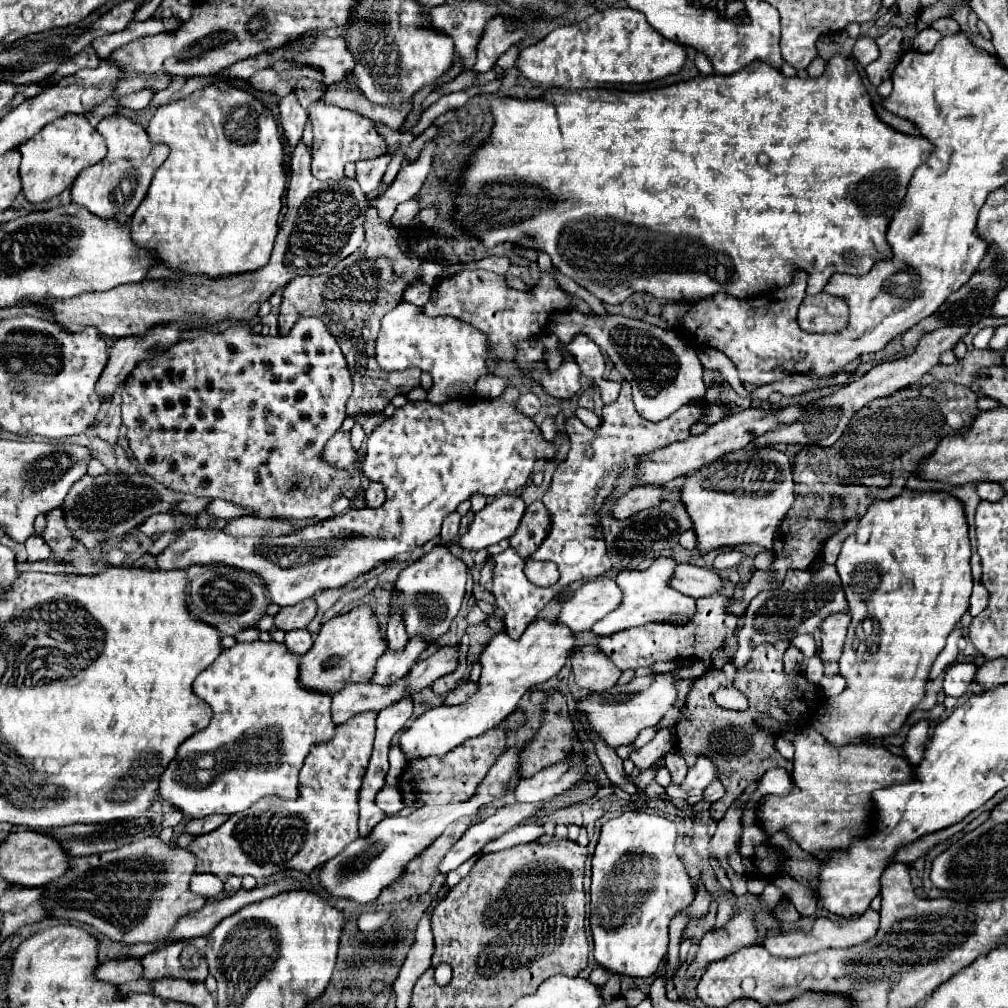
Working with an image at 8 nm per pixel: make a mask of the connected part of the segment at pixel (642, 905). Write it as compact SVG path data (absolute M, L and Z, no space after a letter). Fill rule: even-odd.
M627 812L621 818L613 818L601 826L593 856L591 880L591 932L595 940L595 960L599 966L633 978L647 978L657 972L661 960L667 954L671 920L695 898L689 874L675 852L675 840L675 824L667 818L659 818L657 814Z

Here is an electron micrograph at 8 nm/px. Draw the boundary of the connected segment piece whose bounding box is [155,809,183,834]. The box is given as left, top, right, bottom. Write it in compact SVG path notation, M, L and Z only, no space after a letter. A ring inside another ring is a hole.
M171 810L164 814L163 824L157 828L157 832L155 834L158 834L163 830L163 828L166 827L175 827L179 824L181 819L183 818L183 814L178 810Z

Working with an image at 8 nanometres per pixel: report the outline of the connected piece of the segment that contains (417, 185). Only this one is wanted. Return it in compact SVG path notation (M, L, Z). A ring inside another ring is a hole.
M427 140L423 144L423 150L421 150L419 158L413 160L413 162L403 162L403 166L401 166L397 178L393 180L393 184L389 186L389 190L375 200L375 208L379 210L379 216L385 222L393 216L395 206L399 202L407 202L407 200L417 196L417 192L421 190L429 170L433 168L435 150L437 150L437 142Z

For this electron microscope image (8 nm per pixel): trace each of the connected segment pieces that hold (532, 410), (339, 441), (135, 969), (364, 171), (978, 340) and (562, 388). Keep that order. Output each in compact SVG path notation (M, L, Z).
M527 392L523 398L517 400L517 408L519 408L523 414L527 414L527 416L535 416L535 414L539 412L539 408L541 408L541 402L539 402L537 394Z
M339 430L323 450L323 458L339 468L351 468L357 462L357 450L351 446L351 432Z
M111 958L97 968L98 980L107 980L115 984L125 984L129 980L141 978L141 960L131 958Z
M383 154L383 156L375 158L375 160L355 162L357 182L359 182L359 186L361 186L361 190L363 190L365 194L373 192L373 190L379 186L379 182L381 182L381 178L383 178L385 168L387 168L389 162L391 162L391 154Z
M987 327L980 330L973 338L973 346L977 349L985 349L995 332L995 328Z
M567 358L561 368L557 372L549 372L547 376L533 376L545 390L549 390L551 396L557 396L557 398L571 398L575 396L575 392L579 390L579 366L575 364L575 360Z

